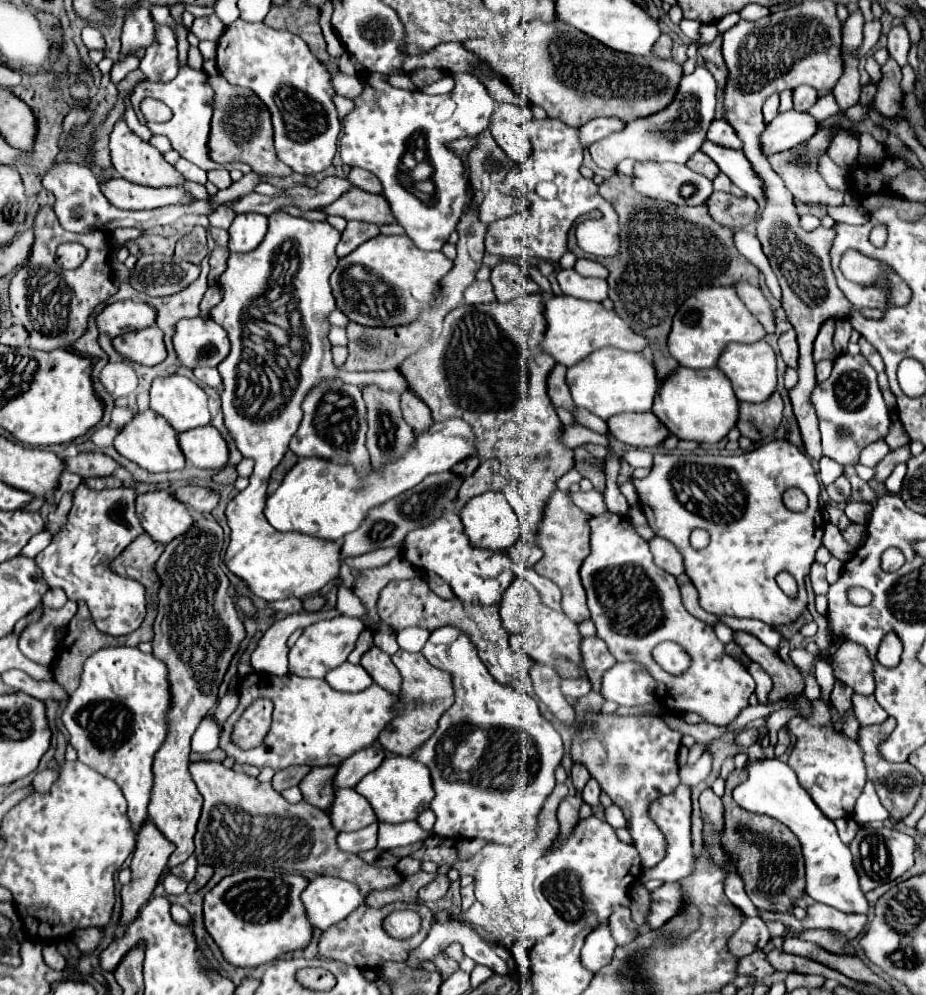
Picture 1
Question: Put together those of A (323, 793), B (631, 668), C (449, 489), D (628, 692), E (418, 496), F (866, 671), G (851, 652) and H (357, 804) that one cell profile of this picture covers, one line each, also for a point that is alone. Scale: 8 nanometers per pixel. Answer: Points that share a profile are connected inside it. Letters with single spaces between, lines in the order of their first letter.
A
B D
C E
F G
H

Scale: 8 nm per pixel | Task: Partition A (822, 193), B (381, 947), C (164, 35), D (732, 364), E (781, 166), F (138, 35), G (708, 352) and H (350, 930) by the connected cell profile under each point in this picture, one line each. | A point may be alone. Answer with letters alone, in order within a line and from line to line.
A E
B H
C
D
F
G

